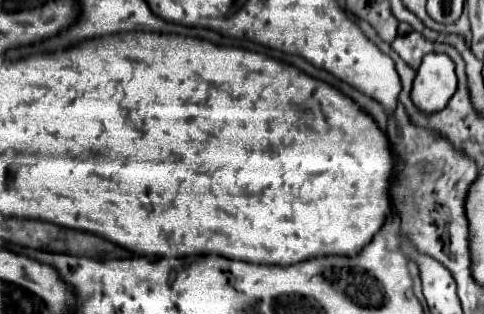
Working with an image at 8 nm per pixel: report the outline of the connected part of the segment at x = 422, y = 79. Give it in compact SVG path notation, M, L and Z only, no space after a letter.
M425 54L417 70L411 98L421 112L437 112L457 90L455 62L447 54Z

